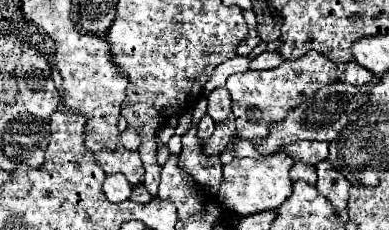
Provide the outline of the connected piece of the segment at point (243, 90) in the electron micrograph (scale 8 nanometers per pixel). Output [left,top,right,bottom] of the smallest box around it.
[226,52,344,140]

